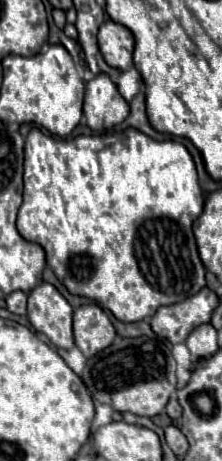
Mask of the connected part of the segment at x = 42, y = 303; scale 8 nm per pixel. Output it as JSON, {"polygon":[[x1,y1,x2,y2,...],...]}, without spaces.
{"polygon":[[43,281,29,291,27,299,29,323,35,327,35,331,43,333,51,345,63,351,69,351,75,345,71,331,71,315,73,315,71,305,51,283]]}

